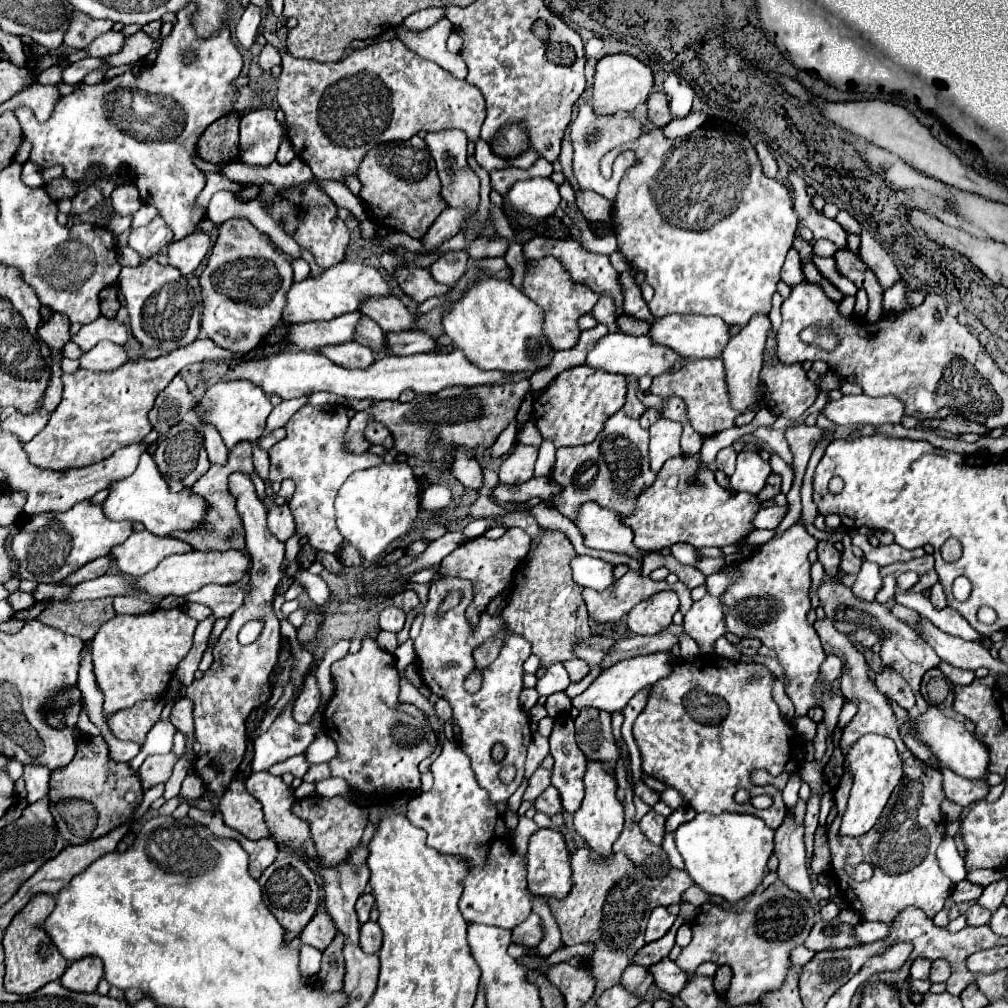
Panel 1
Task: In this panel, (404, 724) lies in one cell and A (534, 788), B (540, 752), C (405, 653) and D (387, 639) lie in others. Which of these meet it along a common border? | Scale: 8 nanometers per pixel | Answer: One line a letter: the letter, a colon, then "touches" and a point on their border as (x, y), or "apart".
A: apart
B: apart
C: touches (395, 664)
D: touches (382, 647)

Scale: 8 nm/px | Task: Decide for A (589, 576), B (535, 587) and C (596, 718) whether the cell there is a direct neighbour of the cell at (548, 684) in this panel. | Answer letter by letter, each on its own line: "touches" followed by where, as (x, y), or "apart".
A: apart
B: touches (555, 663)
C: apart

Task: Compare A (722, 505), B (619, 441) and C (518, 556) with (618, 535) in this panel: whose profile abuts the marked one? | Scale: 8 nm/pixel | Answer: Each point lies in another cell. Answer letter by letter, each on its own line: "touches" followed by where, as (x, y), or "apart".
A: touches (633, 535)
B: touches (598, 505)
C: apart

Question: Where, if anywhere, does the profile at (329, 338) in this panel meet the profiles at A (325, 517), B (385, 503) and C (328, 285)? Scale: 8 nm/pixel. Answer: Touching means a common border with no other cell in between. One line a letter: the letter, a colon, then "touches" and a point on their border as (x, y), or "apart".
A: apart
B: apart
C: touches (324, 320)

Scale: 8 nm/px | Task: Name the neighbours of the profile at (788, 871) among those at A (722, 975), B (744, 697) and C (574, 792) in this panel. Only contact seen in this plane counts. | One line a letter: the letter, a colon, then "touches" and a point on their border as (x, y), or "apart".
A: apart
B: touches (780, 824)
C: apart

